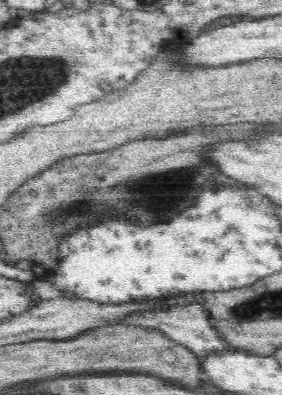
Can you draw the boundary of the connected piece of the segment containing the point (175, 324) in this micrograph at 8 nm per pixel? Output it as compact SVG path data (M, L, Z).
M191 303L187 306L169 307L167 309L145 309L136 313L128 314L123 320L115 322L115 324L127 324L127 326L145 326L145 328L153 328L153 330L161 330L163 334L167 334L171 340L187 346L193 354L207 356L223 352L230 349L230 346L217 334L217 331L211 326L209 313L205 311L203 303Z

